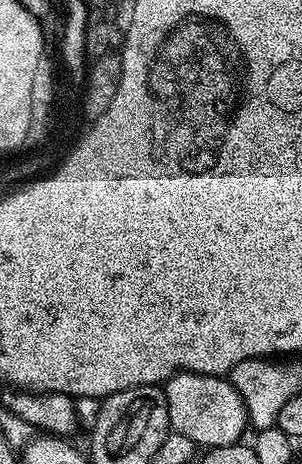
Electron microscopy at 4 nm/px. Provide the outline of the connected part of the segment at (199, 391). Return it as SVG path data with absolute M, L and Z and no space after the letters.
M182 371L171 375L163 384L168 410L169 428L182 437L190 437L197 448L234 445L245 438L244 430L249 430L248 412L240 402L240 395L227 378L218 375L196 375L193 371Z

